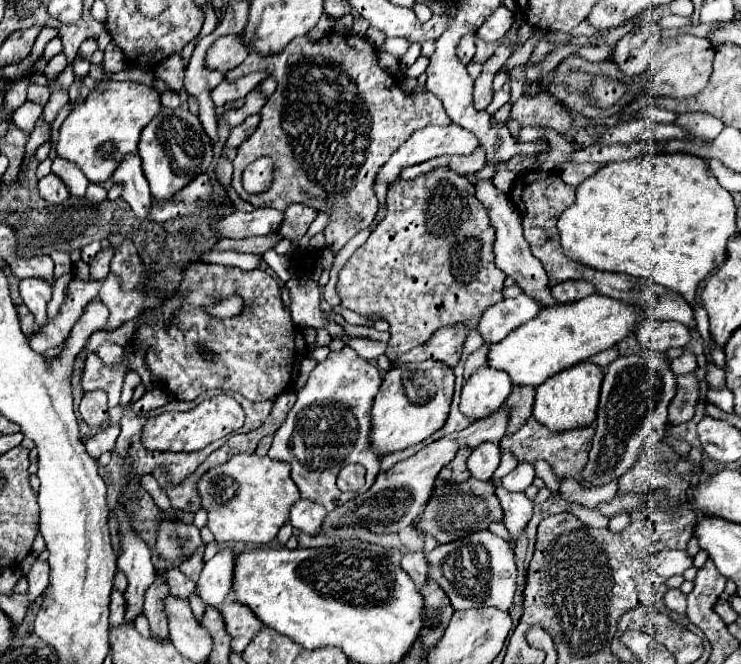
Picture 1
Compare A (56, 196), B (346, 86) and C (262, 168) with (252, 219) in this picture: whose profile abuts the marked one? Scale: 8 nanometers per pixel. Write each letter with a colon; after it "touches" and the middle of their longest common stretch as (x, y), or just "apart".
A: apart
B: touches (267, 207)
C: apart

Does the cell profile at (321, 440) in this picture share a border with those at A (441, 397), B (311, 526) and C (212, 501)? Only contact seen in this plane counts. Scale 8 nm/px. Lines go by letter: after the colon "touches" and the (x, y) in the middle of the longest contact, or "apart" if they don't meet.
A: touches (370, 420)
B: touches (316, 502)
C: touches (290, 473)

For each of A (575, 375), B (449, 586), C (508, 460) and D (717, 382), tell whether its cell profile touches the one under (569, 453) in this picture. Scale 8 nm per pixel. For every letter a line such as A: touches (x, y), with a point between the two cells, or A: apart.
A: touches (558, 431)
B: apart
C: touches (511, 452)
D: apart

